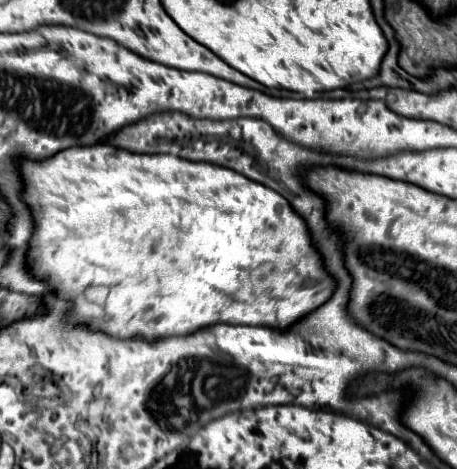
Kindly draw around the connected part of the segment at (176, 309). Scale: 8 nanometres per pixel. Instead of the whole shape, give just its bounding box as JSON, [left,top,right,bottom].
[21,144,337,340]

